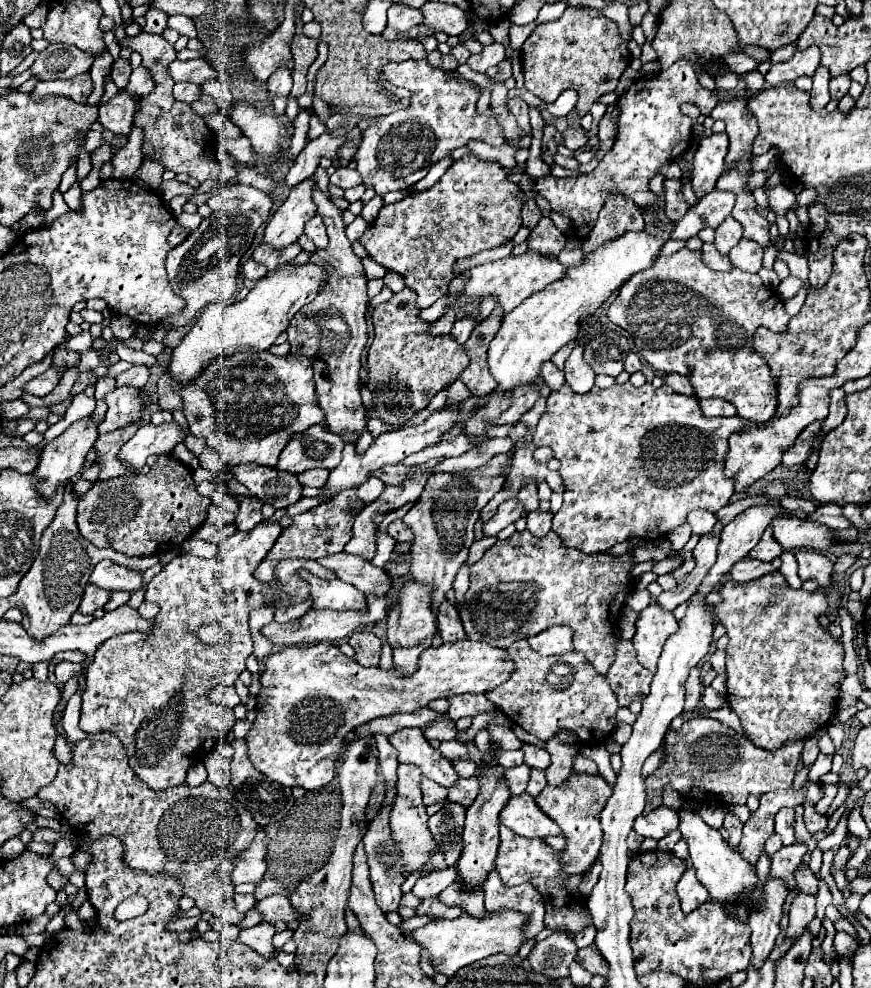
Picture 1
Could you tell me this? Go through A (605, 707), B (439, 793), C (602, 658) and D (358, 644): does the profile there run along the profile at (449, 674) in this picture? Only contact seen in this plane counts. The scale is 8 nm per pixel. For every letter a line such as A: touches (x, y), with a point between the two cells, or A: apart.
A: touches (509, 674)
B: apart
C: touches (486, 643)
D: touches (364, 665)

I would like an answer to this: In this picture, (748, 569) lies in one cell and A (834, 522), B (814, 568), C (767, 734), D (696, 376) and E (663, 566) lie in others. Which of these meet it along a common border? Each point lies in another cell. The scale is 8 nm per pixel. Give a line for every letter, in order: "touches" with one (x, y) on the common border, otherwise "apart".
A: apart
B: apart
C: touches (750, 579)
D: apart
E: apart

